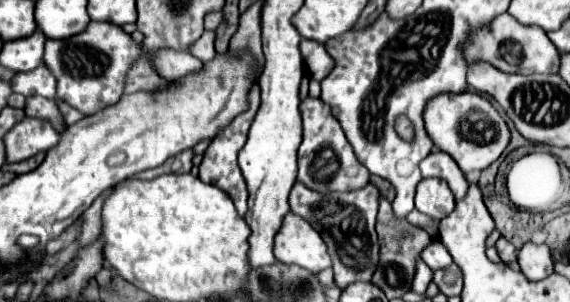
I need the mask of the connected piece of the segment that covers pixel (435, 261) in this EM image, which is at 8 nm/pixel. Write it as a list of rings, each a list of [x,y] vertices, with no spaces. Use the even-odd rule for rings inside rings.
[[[432,240],[432,242],[424,248],[422,260],[424,260],[432,270],[446,268],[446,266],[452,264],[452,256],[450,256],[450,252],[446,250],[446,246],[444,246],[440,240]]]

